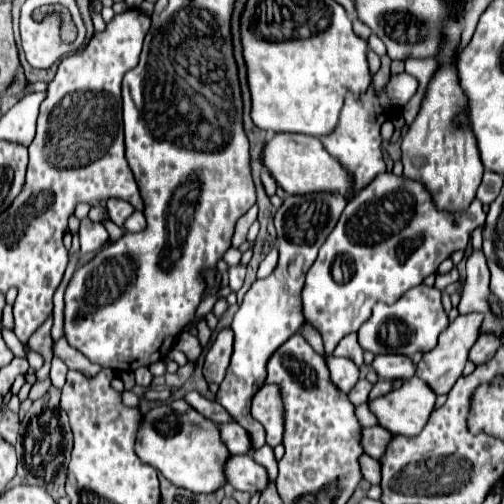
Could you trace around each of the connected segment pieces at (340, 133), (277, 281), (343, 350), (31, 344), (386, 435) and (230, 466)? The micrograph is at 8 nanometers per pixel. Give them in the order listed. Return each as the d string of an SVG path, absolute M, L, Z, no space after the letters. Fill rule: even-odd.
M403 71L403 73L391 73L389 83L383 87L383 93L377 93L373 85L369 85L365 93L349 91L335 131L331 131L325 137L319 137L325 151L337 157L341 167L345 167L349 175L353 175L353 185L351 185L353 191L363 189L365 185L371 183L371 179L377 173L385 171L385 161L383 161L383 151L381 151L383 139L381 139L379 127L391 113L397 113L417 93L417 87L419 87L419 81L413 75Z
M319 191L319 193L305 193L305 195L287 195L283 199L283 205L277 209L275 213L275 229L277 229L277 243L279 243L279 263L275 267L275 271L265 277L265 279L257 279L251 289L245 293L243 303L239 305L235 319L233 319L233 333L235 333L235 351L231 355L231 365L227 369L227 375L223 379L223 383L219 385L217 391L217 403L231 415L231 419L235 423L239 423L251 439L251 453L257 451L259 447L265 445L265 429L259 425L259 422L249 415L249 403L251 397L261 389L263 379L265 379L265 363L269 359L269 355L273 355L273 351L277 351L277 347L281 347L281 343L285 343L285 339L289 339L293 333L297 333L297 329L301 327L303 313L301 313L301 291L305 287L305 273L307 269L313 265L313 261L317 259L317 251L319 247L325 243L327 235L333 231L343 207L347 205L347 199L343 195L337 193L327 193L327 191Z
M355 333L343 337L343 339L339 341L337 349L333 351L333 355L337 355L337 357L347 357L347 359L351 359L357 367L363 365L363 349L361 349Z
M53 314L48 317L47 321L45 321L45 323L29 337L29 341L27 341L27 349L29 349L29 351L37 351L37 353L43 355L44 365L36 372L38 382L49 377L51 360L53 358L53 341L51 341L51 335L49 335L52 325Z
M379 425L365 427L361 431L361 447L363 447L363 453L367 453L373 459L379 459L385 453L385 447L387 447L387 443L389 443L391 437L393 435L389 431L385 431L383 427L379 427Z
M229 455L225 461L225 483L237 491L265 491L267 473L251 459L251 455Z

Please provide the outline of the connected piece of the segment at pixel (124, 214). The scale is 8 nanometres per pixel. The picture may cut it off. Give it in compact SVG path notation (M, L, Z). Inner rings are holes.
M109 199L107 203L107 211L109 211L109 217L113 223L117 223L119 227L123 227L125 219L135 211L135 207L131 203L127 203L125 199Z

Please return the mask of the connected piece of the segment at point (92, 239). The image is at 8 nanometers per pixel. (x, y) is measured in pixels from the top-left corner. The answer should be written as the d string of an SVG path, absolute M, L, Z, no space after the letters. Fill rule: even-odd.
M89 217L81 219L79 235L81 235L81 253L95 253L109 241L107 229L101 223L93 223Z

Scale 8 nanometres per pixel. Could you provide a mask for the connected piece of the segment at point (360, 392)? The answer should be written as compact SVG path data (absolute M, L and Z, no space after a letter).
M359 379L359 381L355 383L355 387L347 393L347 397L349 397L349 401L351 401L353 405L361 405L361 403L367 403L369 391L371 391L371 383L369 383L367 379Z

